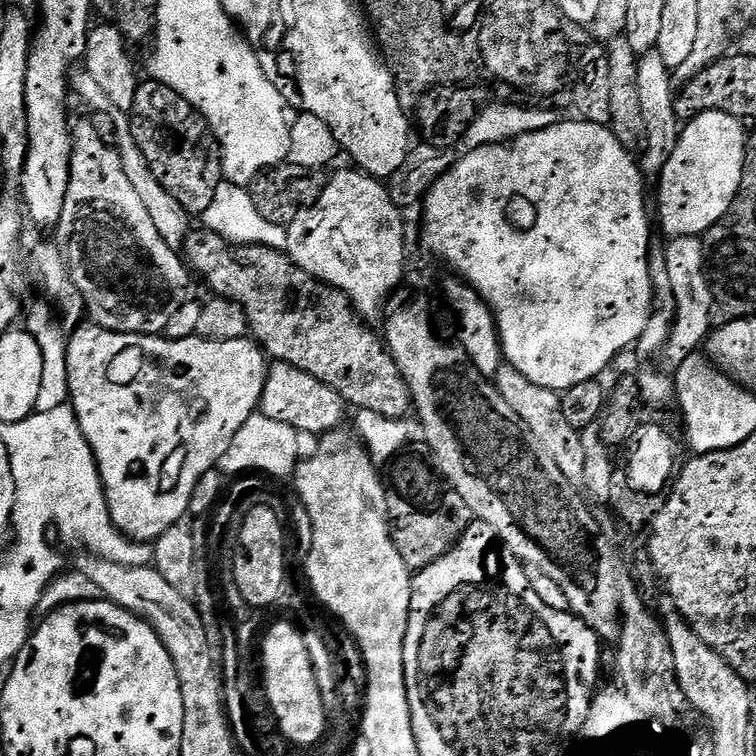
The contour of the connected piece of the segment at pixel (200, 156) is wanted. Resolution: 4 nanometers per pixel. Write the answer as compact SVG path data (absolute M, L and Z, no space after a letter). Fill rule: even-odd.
M148 78L136 89L134 106L130 113L134 142L146 158L154 178L189 214L203 214L214 202L214 190L222 183L220 146L203 116L170 86Z

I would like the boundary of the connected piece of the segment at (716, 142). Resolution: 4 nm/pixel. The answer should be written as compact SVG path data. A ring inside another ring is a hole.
M704 112L683 125L678 146L662 174L664 232L668 238L703 237L730 210L744 173L745 125L730 114Z

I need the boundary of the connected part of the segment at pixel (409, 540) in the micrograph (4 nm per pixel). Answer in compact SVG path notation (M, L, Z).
M405 450L387 465L388 476L386 472L392 540L409 570L419 570L438 562L438 558L445 556L460 541L474 520L462 494L458 494L458 490L440 475L435 463L424 456L415 456L412 450Z

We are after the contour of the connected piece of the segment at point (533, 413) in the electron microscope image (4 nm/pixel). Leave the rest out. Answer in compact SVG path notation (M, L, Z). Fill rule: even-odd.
M511 366L501 367L494 377L494 383L496 389L502 394L502 398L506 398L510 406L514 406L518 418L522 418L526 426L530 426L534 438L538 438L538 442L546 446L554 462L558 462L558 470L562 470L562 474L566 474L568 480L579 481L584 475L586 455L582 446L581 433L574 426L570 426L570 422L566 422L566 414L562 410L560 401L561 393L546 390L542 386L534 386L534 382L526 378L526 374L522 374L517 368Z

